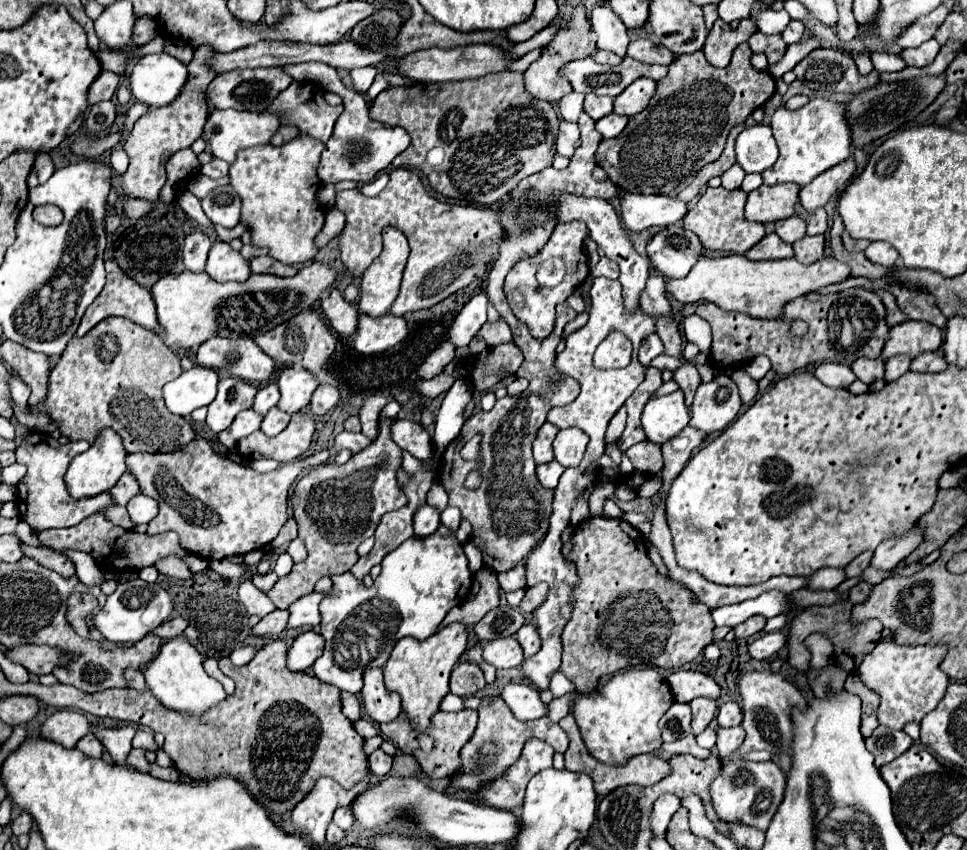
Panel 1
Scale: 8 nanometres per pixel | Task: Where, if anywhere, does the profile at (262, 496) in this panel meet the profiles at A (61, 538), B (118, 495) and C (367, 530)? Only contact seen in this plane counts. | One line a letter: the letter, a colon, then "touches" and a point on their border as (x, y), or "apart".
A: touches (179, 542)
B: touches (135, 478)
C: touches (350, 456)

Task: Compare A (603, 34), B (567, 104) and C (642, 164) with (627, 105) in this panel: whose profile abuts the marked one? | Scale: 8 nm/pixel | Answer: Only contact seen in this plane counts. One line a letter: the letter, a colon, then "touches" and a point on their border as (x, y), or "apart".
A: apart
B: apart
C: touches (647, 103)

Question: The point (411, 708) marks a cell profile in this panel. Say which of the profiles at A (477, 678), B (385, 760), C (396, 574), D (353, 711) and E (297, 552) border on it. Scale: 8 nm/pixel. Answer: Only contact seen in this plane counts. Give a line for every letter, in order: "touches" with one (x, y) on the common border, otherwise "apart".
A: touches (449, 677)
B: apart
C: touches (405, 637)
D: apart
E: apart

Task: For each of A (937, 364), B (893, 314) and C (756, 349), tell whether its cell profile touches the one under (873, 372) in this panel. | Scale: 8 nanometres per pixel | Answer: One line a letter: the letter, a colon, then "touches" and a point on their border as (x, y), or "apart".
A: apart
B: apart
C: touches (866, 357)

